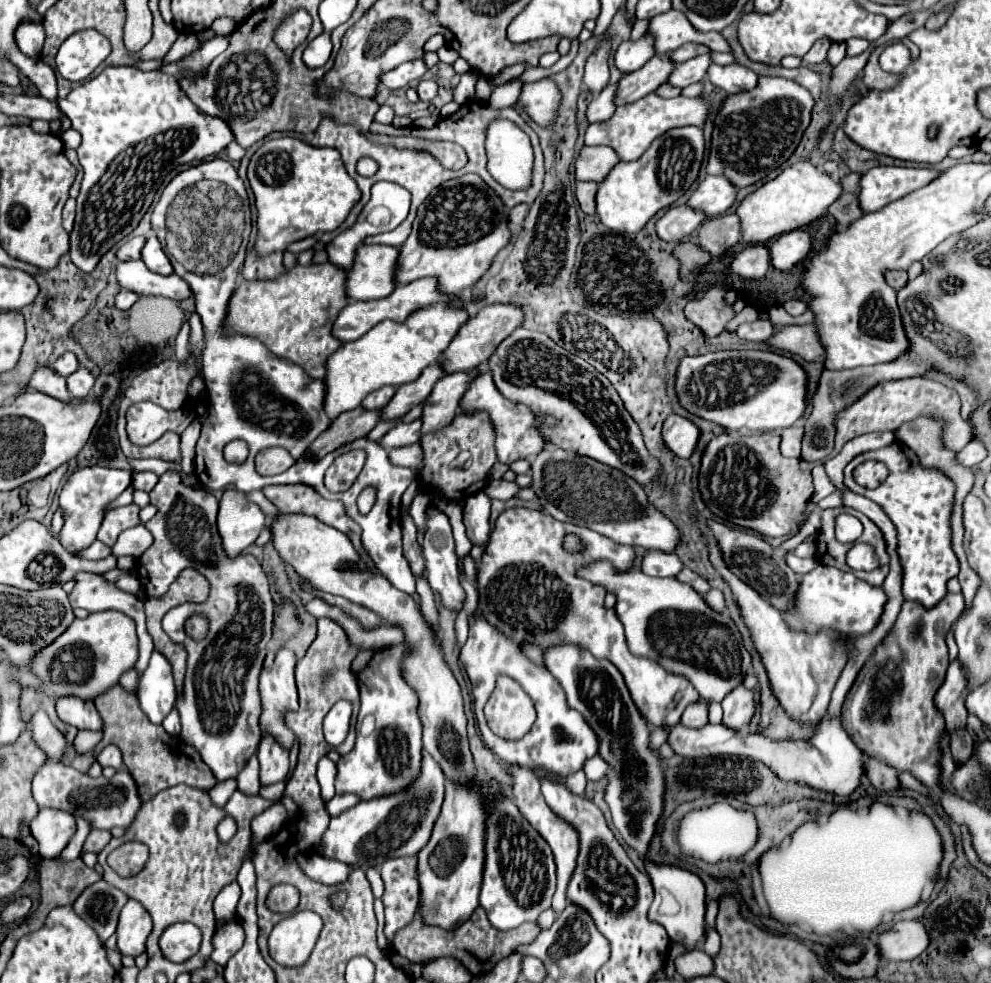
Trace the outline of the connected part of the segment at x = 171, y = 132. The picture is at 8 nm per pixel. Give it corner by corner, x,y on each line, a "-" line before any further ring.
230,34
214,36
212,40
202,44
202,48
192,56
180,60
178,64
164,66
162,68
164,72
162,70
142,72
132,66
106,66
96,78
74,88
64,100
58,100
60,110
66,112
66,116
72,120
74,130
80,132
82,136
82,144
78,148
78,160
84,170
84,178
78,194
74,230
70,234
70,252
72,252
70,258
82,272
92,272
98,260
102,258
102,254
106,254
116,242
120,242
138,226
138,222
142,220
144,212
150,206
148,194
156,192
156,188
162,184
162,172
168,172
168,160
170,160
170,170
174,170
178,164
188,164
194,160
204,160
208,156
214,156
234,140
230,124
218,116
200,112
190,102
186,92
182,92
176,80
178,70
186,68
186,70
200,72
208,68
210,62
228,48
226,38
230,38

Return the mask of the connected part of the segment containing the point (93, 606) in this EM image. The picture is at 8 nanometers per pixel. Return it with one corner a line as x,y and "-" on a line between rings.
80,572
78,576
76,576
76,586
74,586
74,590
72,590
72,594
70,594
70,604
76,608
86,608
86,610
90,610
90,612
100,612
100,610
118,610
118,612
124,612
124,614
128,614
134,622
136,622
136,626
138,626
138,640
140,640
140,658
138,658
138,662
136,662
136,670
142,674
144,670
146,670
146,666
148,666
148,660
150,660
150,654
154,652
154,642
152,642
152,636
148,634
148,630
146,630
146,614
144,614
144,602
138,598
138,596
134,596
134,594
128,594
128,592
122,592
122,590
118,590
114,584
108,584
102,576
98,576
98,574
86,574
86,572

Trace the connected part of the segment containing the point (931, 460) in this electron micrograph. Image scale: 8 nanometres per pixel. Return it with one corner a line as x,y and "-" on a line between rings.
912,420
894,432
898,442
904,442
908,448
914,448
920,464
925,468
940,470
950,480
960,480
960,486
966,486
970,492
974,476
968,468
954,464
954,452
942,446
942,426
936,420

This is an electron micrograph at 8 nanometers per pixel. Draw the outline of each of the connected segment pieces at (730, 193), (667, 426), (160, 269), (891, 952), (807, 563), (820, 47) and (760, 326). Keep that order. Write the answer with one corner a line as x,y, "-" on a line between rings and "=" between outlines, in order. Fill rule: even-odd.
706,176
694,194
688,198
686,206
702,212
708,218
720,216
736,200
736,188
724,176
=
670,414
662,424
662,442
678,458
690,458
698,442
698,436
700,436
698,428
686,418
676,414
=
150,234
146,238
146,244
142,248
142,260
148,266
148,270
152,270
156,274
162,274
162,276
172,274
172,264
170,264
168,256
164,254
164,250
154,234
=
918,920
896,922
890,930
882,932
876,942
878,954
884,962
912,960
926,950
926,944
928,944
926,928
922,928
=
788,552
788,554
786,554
786,564
788,564
796,574
806,574
806,572
810,572
812,568
818,566
818,560
814,560
814,558
802,560
802,558
796,558
792,552
=
818,40
818,42
810,48
810,52
802,58
802,62
804,62
804,64
810,64
810,66
824,62
828,48
830,48
830,42
828,42
828,40
=
756,320
752,324
742,324
736,334
746,342
764,342
774,334
774,326
770,320

